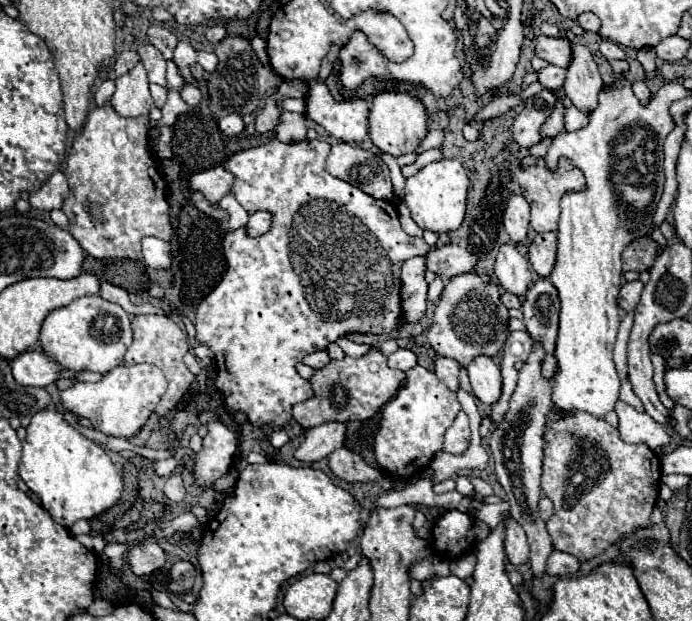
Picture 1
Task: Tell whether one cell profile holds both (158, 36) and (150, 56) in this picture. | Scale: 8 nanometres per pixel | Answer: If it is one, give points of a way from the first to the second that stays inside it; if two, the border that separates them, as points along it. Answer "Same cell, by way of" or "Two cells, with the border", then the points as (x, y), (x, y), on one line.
Two cells, with the border (147, 42), (151, 43), (153, 46), (155, 46), (155, 48), (158, 48), (166, 61)

